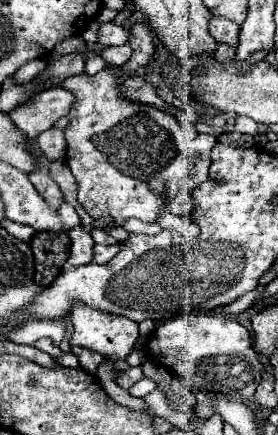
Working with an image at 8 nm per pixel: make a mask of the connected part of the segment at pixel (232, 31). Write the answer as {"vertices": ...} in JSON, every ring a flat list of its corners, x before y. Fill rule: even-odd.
{"vertices":[[212,16,210,20,210,34,216,38,216,42,222,42,236,48,238,46,238,32,240,32,240,26,236,26,234,22,226,20,226,18,216,18]]}

